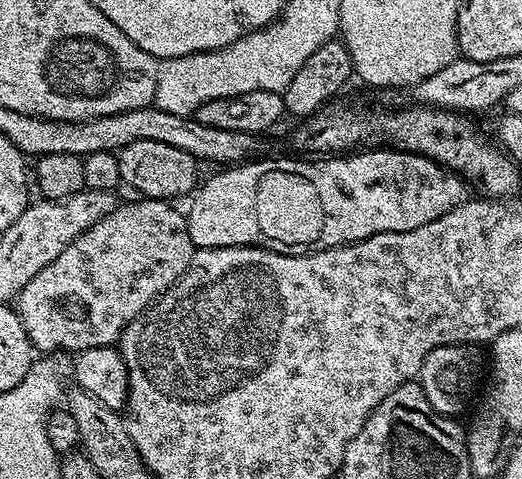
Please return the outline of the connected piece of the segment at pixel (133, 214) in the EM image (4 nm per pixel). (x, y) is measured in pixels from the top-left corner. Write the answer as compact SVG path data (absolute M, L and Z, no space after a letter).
M136 200L135 204L119 203L106 217L84 230L58 258L44 266L17 296L18 317L22 319L24 330L39 353L67 348L70 354L77 354L86 348L113 345L122 331L188 270L196 249L188 234L185 215L181 211L178 213L173 208L175 205L165 200Z

